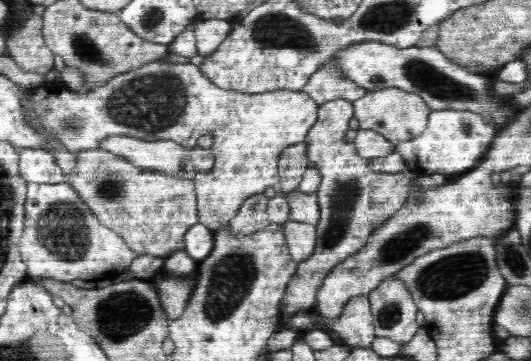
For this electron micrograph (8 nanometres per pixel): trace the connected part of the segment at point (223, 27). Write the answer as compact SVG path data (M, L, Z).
M208 19L196 23L196 48L198 55L208 57L227 39L234 24L224 19Z

